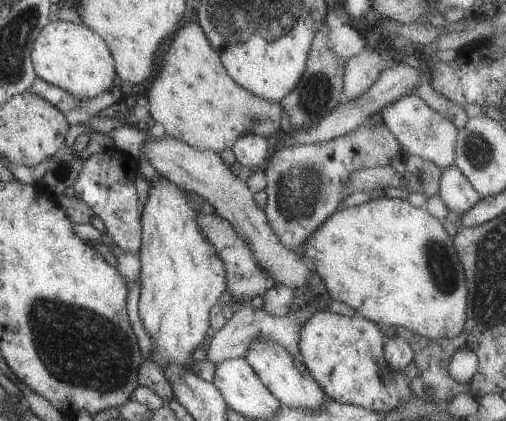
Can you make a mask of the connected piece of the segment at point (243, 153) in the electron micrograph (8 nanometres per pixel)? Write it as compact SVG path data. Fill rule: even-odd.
M258 134L240 136L234 142L232 149L236 160L249 170L252 170L253 166L258 168L264 167L274 150L272 141L258 136Z

